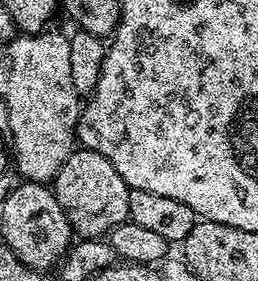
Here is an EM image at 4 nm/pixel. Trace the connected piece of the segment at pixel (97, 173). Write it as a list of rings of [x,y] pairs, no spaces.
[[[74,148],[54,175],[51,188],[78,238],[104,238],[112,229],[119,227],[119,223],[129,220],[130,188],[119,171],[115,171],[115,167],[111,167],[111,163],[95,149]]]

